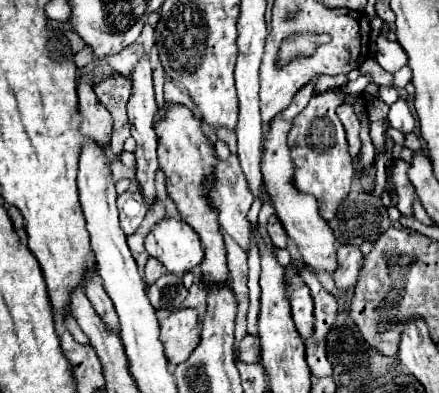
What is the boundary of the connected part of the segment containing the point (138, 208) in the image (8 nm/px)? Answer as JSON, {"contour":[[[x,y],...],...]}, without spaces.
{"contour":[[[126,191],[122,195],[118,195],[118,211],[120,211],[120,225],[124,229],[126,235],[134,233],[146,211],[148,211],[148,205],[144,201],[144,197],[140,195],[140,191]]]}

